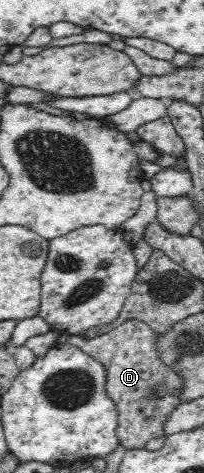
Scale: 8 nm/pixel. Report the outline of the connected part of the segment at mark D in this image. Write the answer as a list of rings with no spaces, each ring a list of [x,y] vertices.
[[[125,319],[111,331],[101,334],[93,339],[60,333],[55,344],[71,344],[85,353],[100,361],[107,370],[106,390],[109,398],[117,405],[119,412],[119,427],[117,427],[117,438],[127,449],[143,449],[151,439],[161,437],[164,434],[164,423],[169,415],[180,404],[179,389],[181,389],[181,376],[165,366],[157,355],[157,335],[144,321],[139,319]]]

